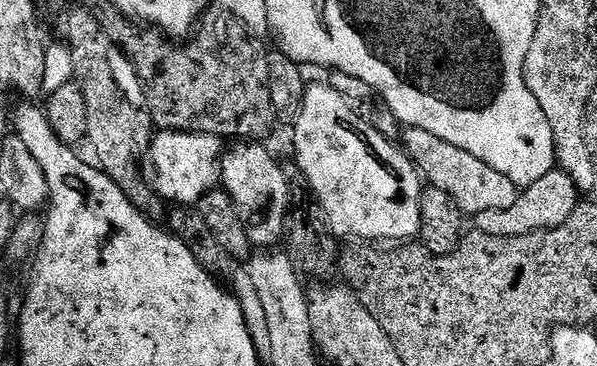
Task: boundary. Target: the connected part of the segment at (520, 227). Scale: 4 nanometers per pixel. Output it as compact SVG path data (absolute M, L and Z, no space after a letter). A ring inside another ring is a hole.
M555 168L525 187L510 209L490 209L476 214L476 230L494 238L510 238L536 230L550 230L570 219L572 212L578 208L578 198L580 194L574 181L564 170Z

